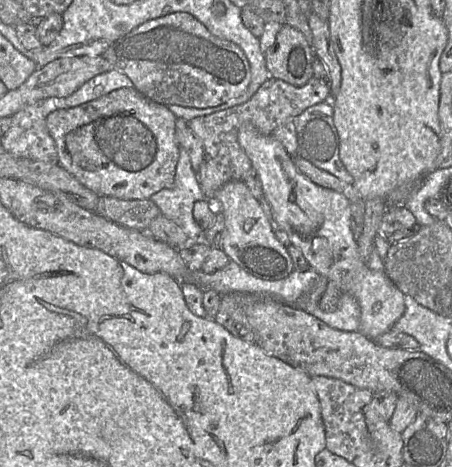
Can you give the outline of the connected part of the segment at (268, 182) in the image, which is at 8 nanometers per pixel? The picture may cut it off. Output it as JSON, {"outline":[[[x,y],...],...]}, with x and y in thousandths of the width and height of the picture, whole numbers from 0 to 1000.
{"outline":[[[555,263],[531,270],[527,304],[577,388],[582,418],[600,441],[608,473],[635,499],[644,522],[666,535],[692,578],[739,604],[757,630],[788,640],[799,666],[794,711],[827,728],[865,707],[896,666],[896,632],[850,580],[821,578],[796,552],[772,486],[779,465],[772,428],[664,370],[628,313],[602,289],[575,285]]]}

